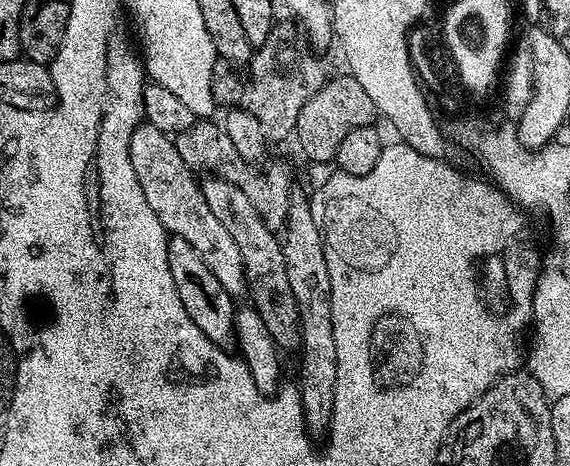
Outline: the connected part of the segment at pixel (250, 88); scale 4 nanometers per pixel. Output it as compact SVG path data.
M277 26L274 31L274 38L270 43L270 48L272 47L272 67L268 63L259 63L259 61L253 62L250 67L250 70L252 70L252 83L247 83L247 81L236 72L239 70L236 70L233 64L218 57L214 63L214 77L211 81L211 89L214 93L216 103L222 107L240 108L246 110L247 113L252 113L255 120L262 125L262 132L265 133L265 137L268 141L284 139L287 135L289 138L296 130L298 113L302 113L302 105L306 105L306 101L310 101L310 97L314 97L314 93L318 93L330 78L330 72L324 68L323 61L316 56L319 54L317 54L311 46L303 46L304 47L299 47L299 45L296 44L295 37L292 36L286 28Z

